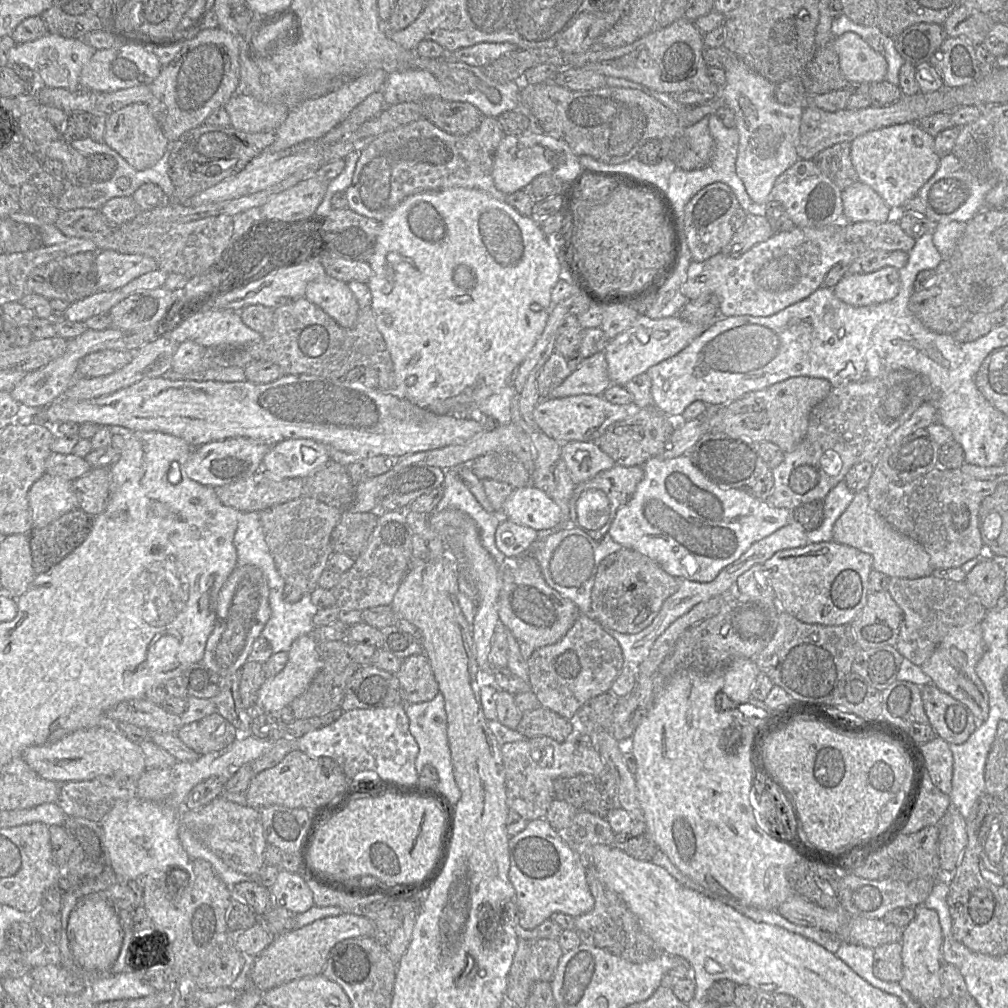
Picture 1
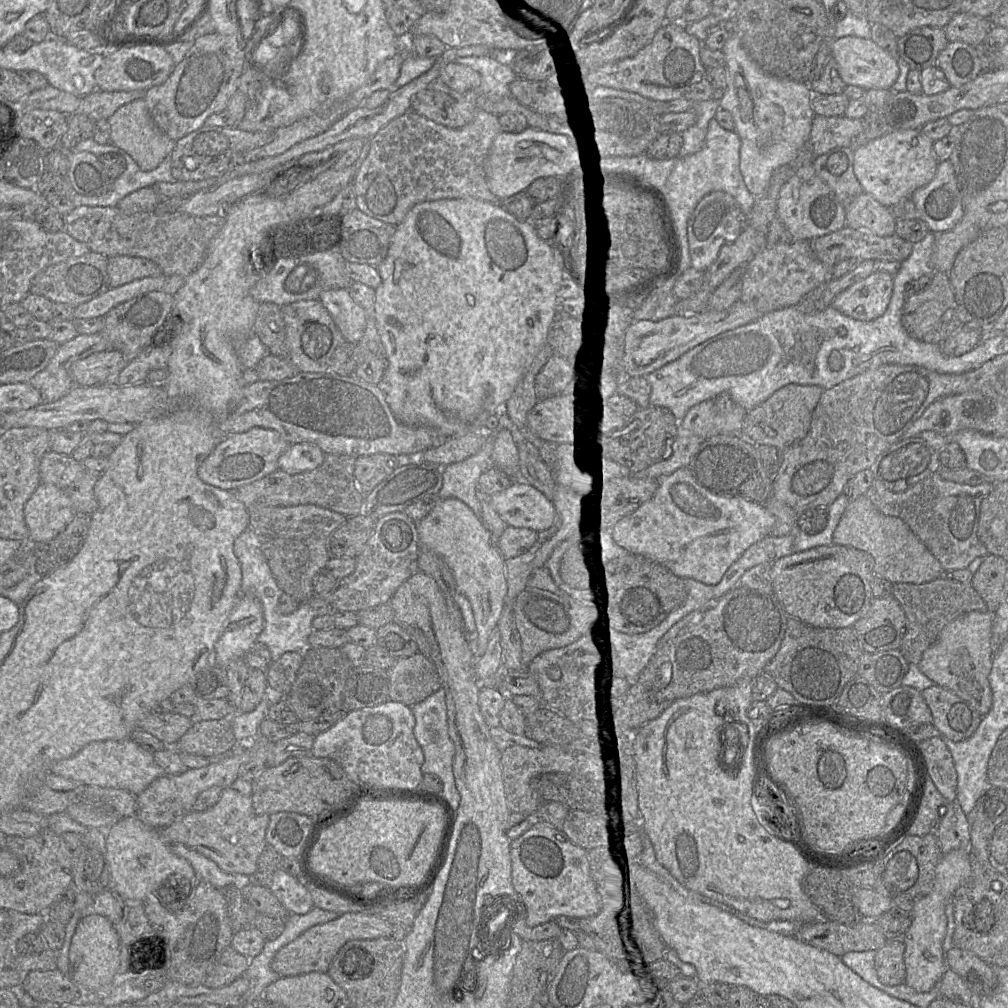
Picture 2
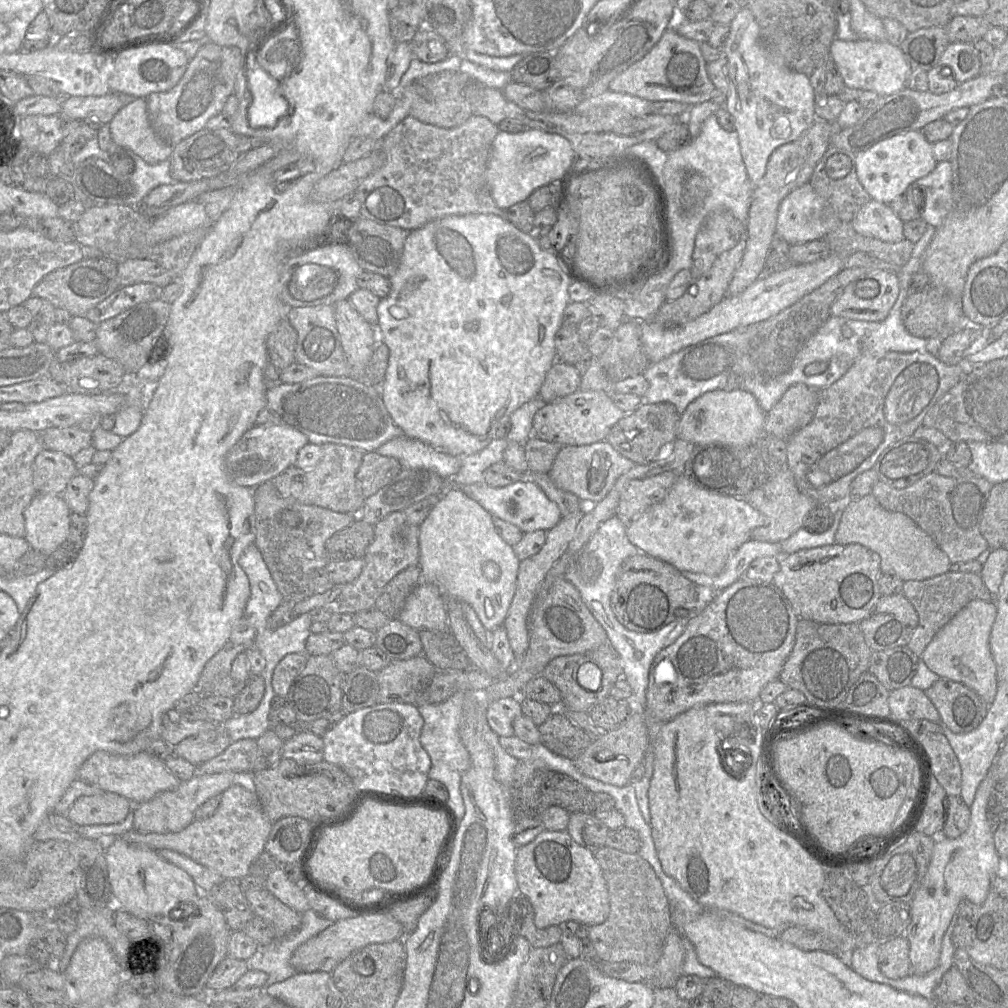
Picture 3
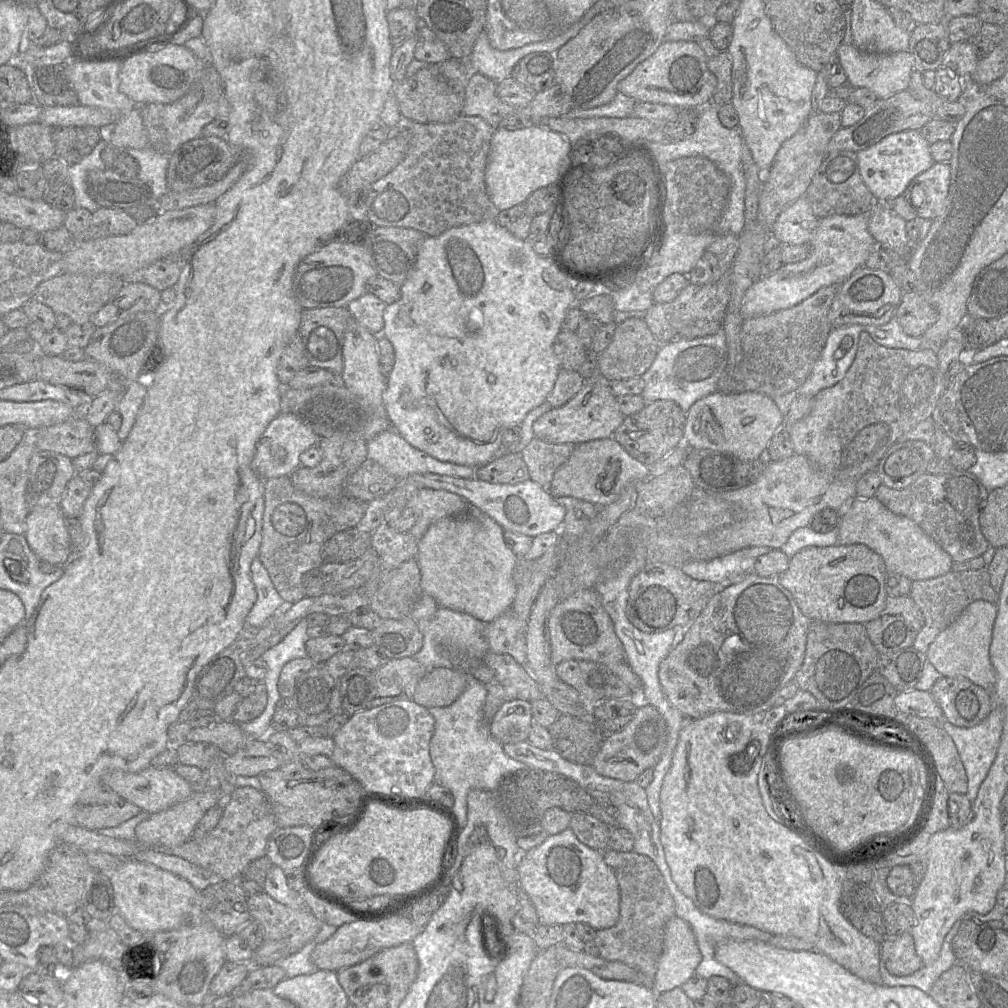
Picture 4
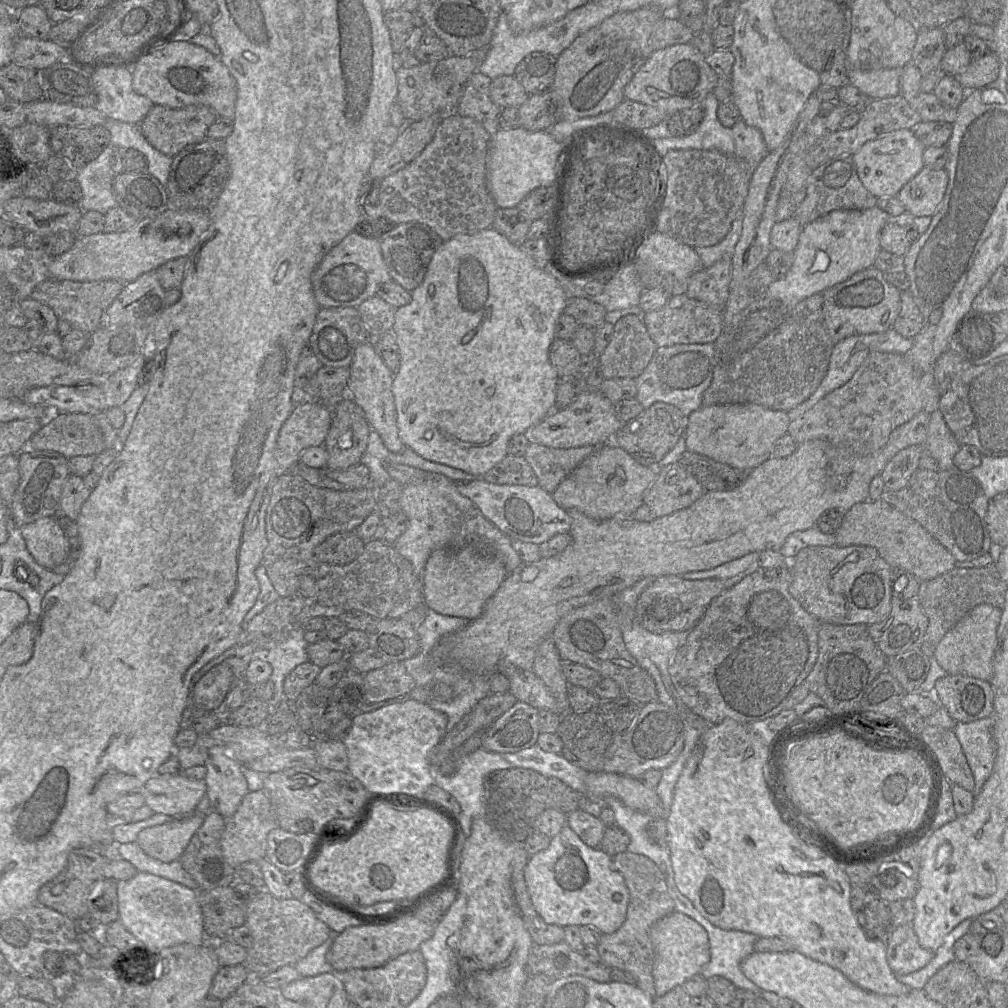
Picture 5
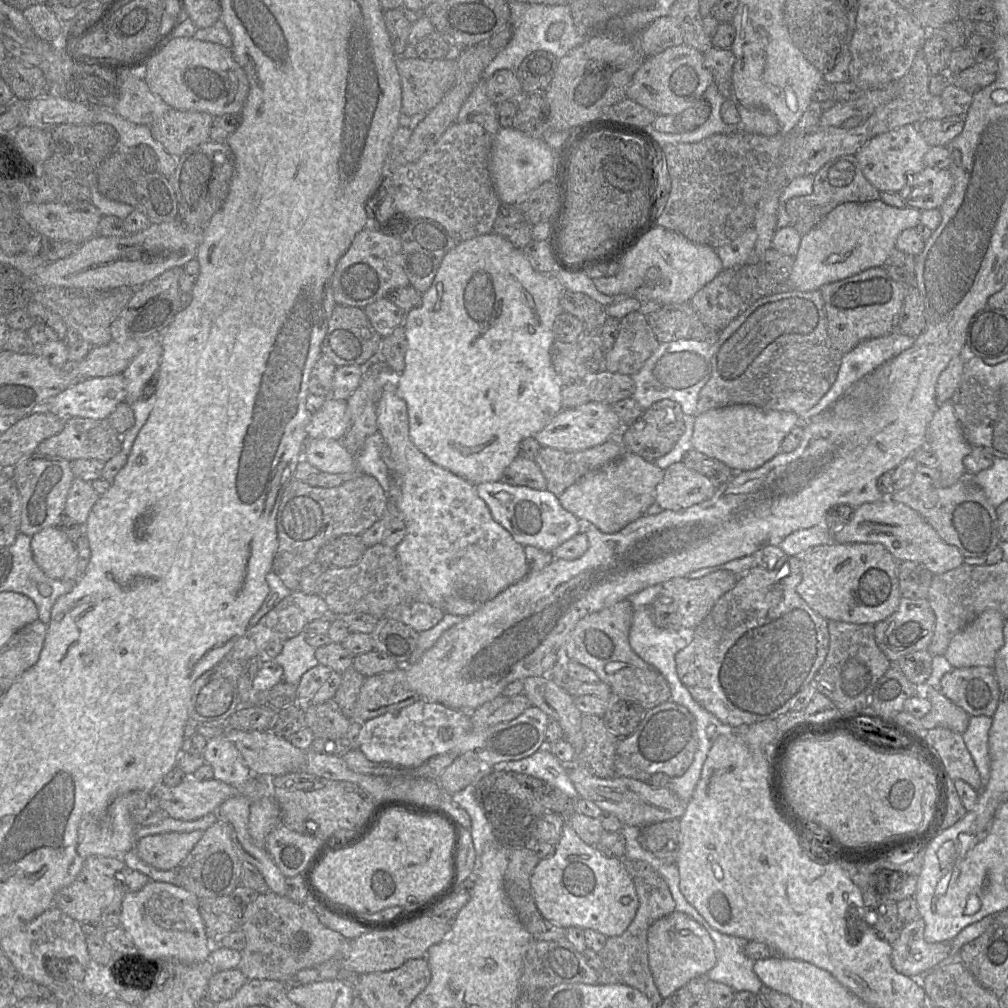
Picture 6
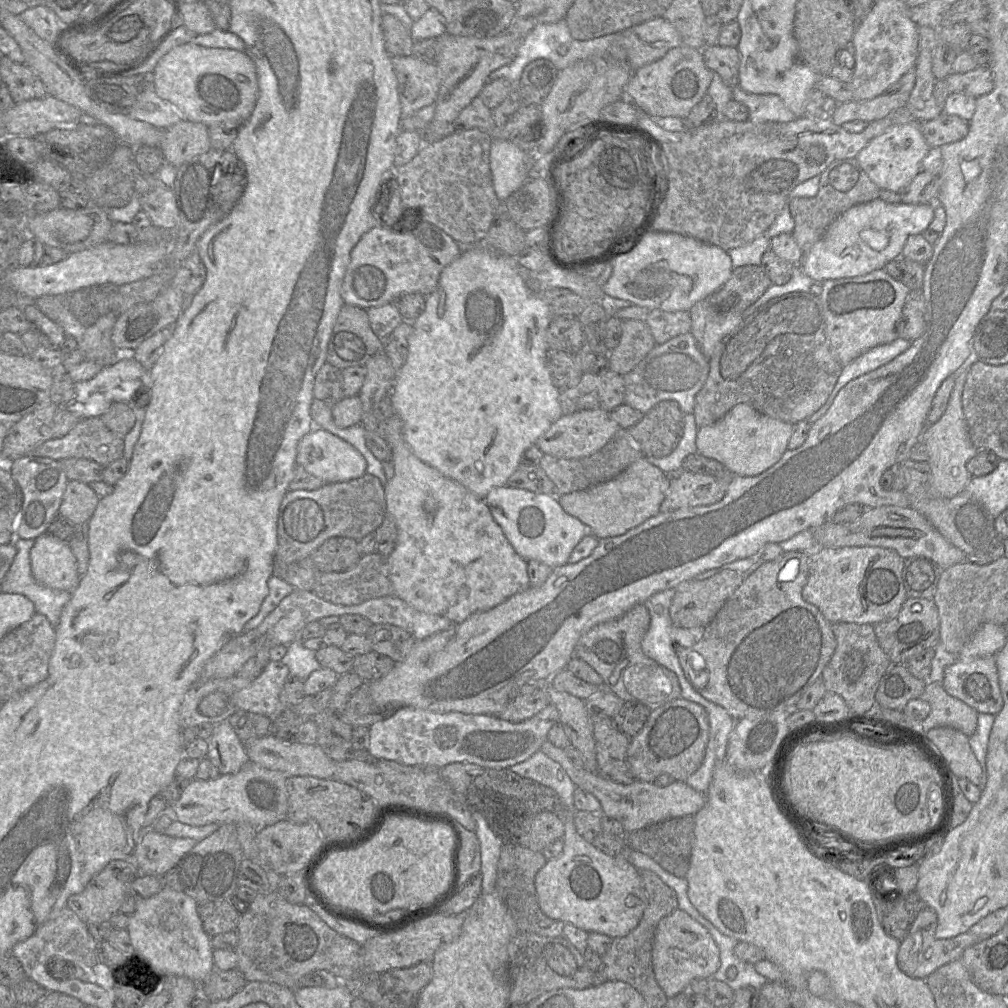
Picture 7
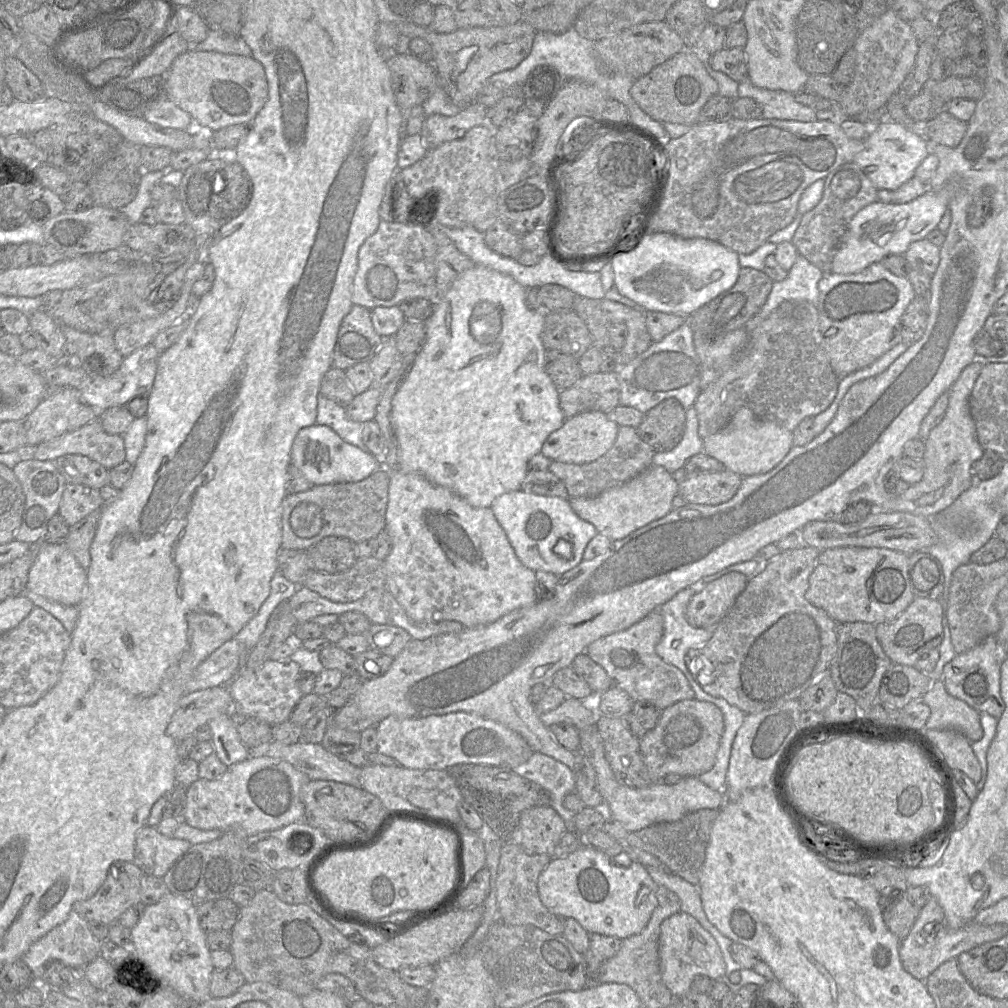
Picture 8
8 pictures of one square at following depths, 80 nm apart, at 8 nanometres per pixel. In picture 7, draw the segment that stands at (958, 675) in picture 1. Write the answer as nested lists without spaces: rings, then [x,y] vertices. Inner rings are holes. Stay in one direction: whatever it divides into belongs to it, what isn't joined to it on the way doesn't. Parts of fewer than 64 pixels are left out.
[[[994,623],[982,625],[957,655],[959,660],[992,656],[1002,649],[1006,642],[1005,626]]]

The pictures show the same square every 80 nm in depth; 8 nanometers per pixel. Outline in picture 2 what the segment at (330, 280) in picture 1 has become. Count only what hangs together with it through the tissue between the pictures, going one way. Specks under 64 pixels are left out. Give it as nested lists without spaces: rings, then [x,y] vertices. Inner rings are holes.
[[[349,289],[324,291],[318,300],[348,342],[357,342],[362,338],[366,327],[366,312],[352,299]]]

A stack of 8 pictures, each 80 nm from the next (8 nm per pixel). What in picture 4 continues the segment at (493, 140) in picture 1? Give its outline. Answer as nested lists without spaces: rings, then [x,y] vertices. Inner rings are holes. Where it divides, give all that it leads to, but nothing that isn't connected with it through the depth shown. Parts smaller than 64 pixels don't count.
[[[461,115],[457,119],[448,123],[430,123],[421,124],[412,120],[402,118],[396,127],[392,127],[391,136],[398,135],[399,132],[407,132],[410,135],[410,147],[405,158],[387,175],[370,184],[364,189],[361,189],[361,197],[364,196],[364,203],[367,207],[367,221],[379,227],[400,227],[411,228],[427,234],[428,236],[438,236],[446,230],[469,225],[474,223],[496,221],[499,210],[494,206],[490,200],[486,185],[485,185],[485,169],[488,161],[488,155],[491,145],[491,140],[496,129],[493,129],[485,120],[479,117]]]

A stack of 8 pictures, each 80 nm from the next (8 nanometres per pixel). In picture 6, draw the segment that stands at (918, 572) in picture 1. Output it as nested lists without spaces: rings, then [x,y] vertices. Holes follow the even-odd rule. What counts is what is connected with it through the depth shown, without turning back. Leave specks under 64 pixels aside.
[[[888,498],[864,503],[855,508],[850,520],[836,531],[832,531],[832,539],[839,544],[881,544],[897,562],[916,562],[934,575],[945,573],[964,563],[964,557],[958,548],[943,541],[933,527],[916,511]]]

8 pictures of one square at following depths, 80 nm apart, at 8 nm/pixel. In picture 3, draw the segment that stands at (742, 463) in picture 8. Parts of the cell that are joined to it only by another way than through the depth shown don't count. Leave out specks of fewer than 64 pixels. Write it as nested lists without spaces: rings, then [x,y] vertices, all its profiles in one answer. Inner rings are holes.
[[[719,389],[707,392],[690,403],[678,426],[678,436],[694,445],[719,443],[733,447],[746,447],[764,435],[766,412],[756,398],[741,389]]]

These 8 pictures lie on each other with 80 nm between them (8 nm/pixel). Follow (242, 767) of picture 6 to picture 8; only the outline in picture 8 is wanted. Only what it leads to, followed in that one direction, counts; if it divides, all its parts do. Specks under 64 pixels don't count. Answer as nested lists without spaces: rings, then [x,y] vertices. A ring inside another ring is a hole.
[[[222,714],[209,722],[212,731],[211,743],[214,753],[227,767],[242,762],[251,756],[249,750],[241,741],[233,724],[231,714]]]

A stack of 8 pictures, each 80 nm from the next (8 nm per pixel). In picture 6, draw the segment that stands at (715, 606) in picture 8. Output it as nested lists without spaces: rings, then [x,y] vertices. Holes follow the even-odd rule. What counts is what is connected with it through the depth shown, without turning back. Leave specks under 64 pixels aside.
[[[721,570],[698,579],[679,577],[663,583],[661,592],[651,605],[653,624],[665,630],[693,630],[706,618],[717,600],[735,586],[738,579],[739,575]]]

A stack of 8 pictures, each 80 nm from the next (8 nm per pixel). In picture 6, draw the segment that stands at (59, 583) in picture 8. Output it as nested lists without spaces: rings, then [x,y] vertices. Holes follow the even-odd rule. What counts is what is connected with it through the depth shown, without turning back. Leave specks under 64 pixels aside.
[[[48,527],[31,536],[35,563],[50,578],[63,579],[76,563],[74,543],[57,527]]]

